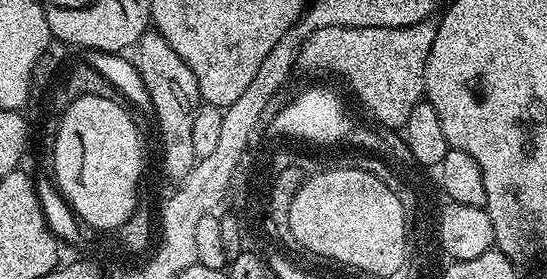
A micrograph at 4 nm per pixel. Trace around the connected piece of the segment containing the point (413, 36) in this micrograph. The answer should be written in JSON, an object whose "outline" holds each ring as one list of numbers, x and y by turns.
{"outline":[[429,17,405,28,353,28,352,26,330,26,317,28,317,42,308,38,299,49,298,69,307,74,332,74,340,78,348,87,350,94,357,96,360,104,370,107,376,123,388,126,395,132,402,131,405,120,413,113,413,108,424,101,427,85,425,84,425,68,429,60,429,52,433,48,433,40,437,40,438,21]]}

